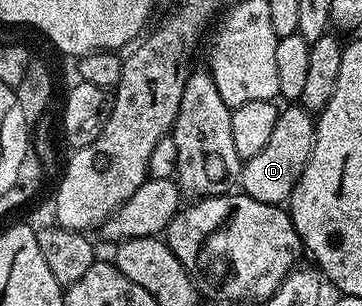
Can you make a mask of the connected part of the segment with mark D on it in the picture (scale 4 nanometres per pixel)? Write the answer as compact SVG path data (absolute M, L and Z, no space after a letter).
M284 107L277 118L277 126L273 126L269 143L242 165L238 178L238 183L243 184L242 195L257 198L257 202L286 205L309 162L309 154L313 150L315 141L316 123L316 117L306 108Z

